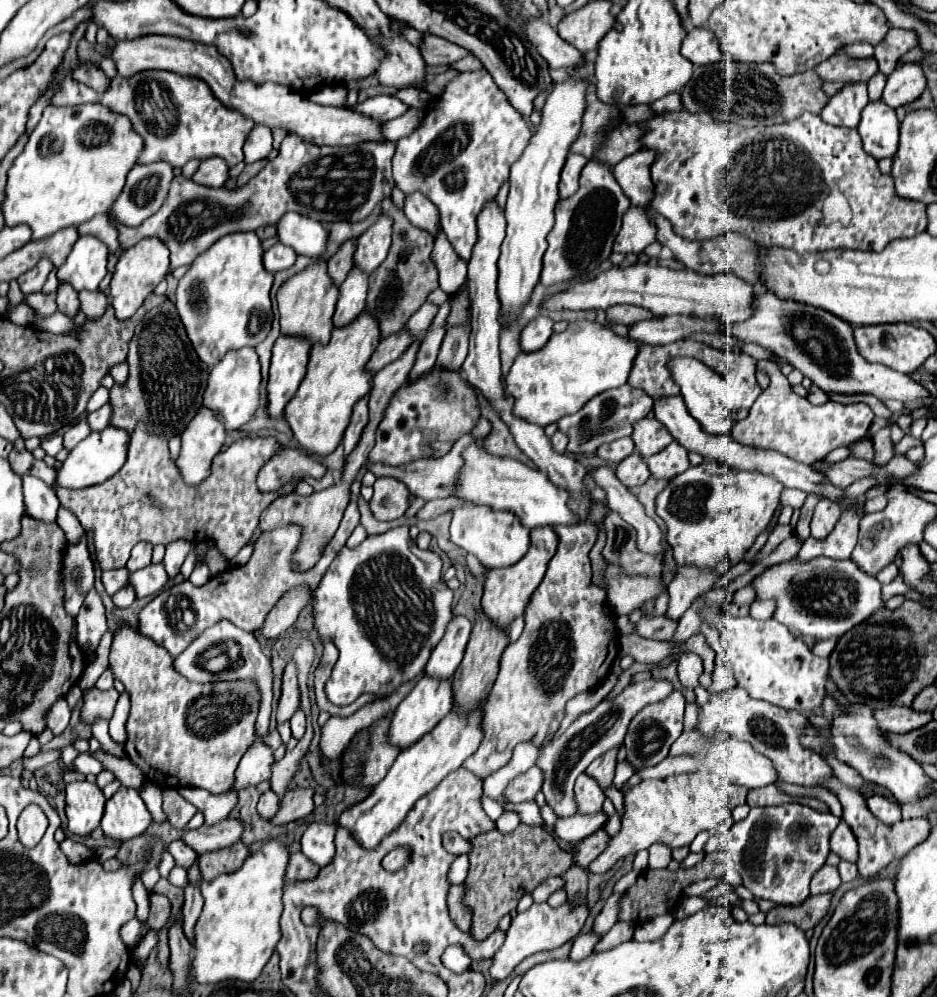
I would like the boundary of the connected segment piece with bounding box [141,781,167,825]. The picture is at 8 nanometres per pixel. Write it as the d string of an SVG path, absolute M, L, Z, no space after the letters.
M145 783L143 785L143 789L141 789L141 799L145 801L145 805L149 807L149 813L151 813L151 817L153 817L153 821L155 823L165 823L167 821L167 815L163 813L163 809L161 809L161 789L157 789L157 787L153 787L153 783Z

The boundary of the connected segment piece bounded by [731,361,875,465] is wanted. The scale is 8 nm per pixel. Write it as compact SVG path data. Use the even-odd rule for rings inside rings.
M759 361L759 369L763 369L771 383L759 395L759 399L749 409L749 415L743 421L737 421L731 437L747 447L753 449L773 449L779 451L799 463L811 465L817 459L825 459L833 449L843 447L859 439L860 434L865 434L874 418L874 413L865 403L851 403L841 405L835 401L827 401L821 407L811 405L805 397L799 397L787 377L781 375L779 365L773 361Z

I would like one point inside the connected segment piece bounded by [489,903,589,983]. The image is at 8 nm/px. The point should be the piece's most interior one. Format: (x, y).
(540, 928)

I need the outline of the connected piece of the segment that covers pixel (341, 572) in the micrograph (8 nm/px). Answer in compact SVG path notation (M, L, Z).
M407 525L389 529L383 535L371 535L355 549L343 547L321 579L313 605L319 637L323 641L333 639L339 649L339 661L325 687L328 699L335 705L345 706L345 701L355 701L363 693L387 697L401 683L417 677L453 617L451 603L453 591L441 581L441 559L431 551L421 551L409 537Z

